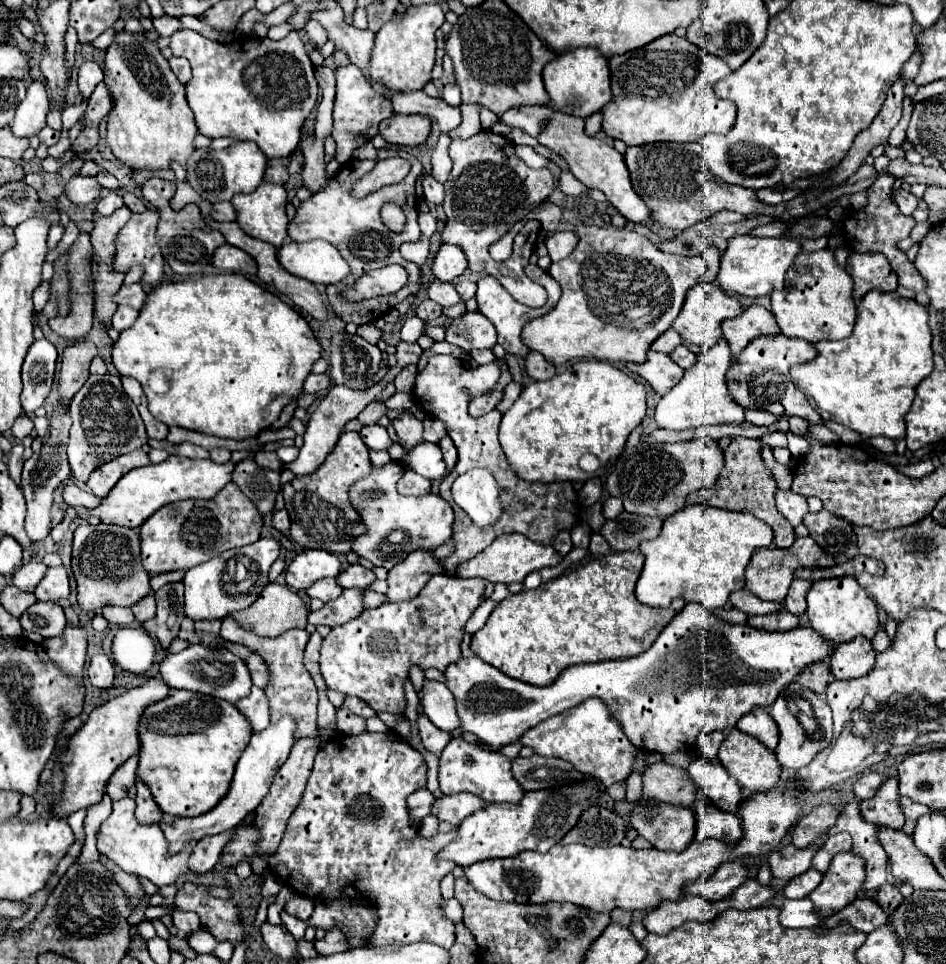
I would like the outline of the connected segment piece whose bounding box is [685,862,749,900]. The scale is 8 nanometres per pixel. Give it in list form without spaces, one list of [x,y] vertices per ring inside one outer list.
[[[725,862],[721,870],[717,870],[709,878],[701,878],[685,888],[687,894],[699,894],[707,900],[723,900],[731,896],[745,880],[747,880],[747,866],[741,862]]]

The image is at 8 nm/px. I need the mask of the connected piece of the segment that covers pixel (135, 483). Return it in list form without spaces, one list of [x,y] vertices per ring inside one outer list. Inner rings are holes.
[[[169,456],[161,464],[149,464],[143,468],[135,468],[125,478],[121,478],[113,492],[109,492],[101,504],[93,510],[95,516],[103,524],[117,524],[125,528],[139,528],[153,512],[163,508],[165,504],[185,500],[185,498],[211,498],[215,496],[227,482],[231,482],[233,462],[215,464],[213,460],[191,460],[183,456]]]

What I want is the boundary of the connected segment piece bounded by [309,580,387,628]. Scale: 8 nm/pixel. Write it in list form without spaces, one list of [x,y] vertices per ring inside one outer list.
[[[375,580],[373,584],[369,584],[365,590],[359,590],[359,588],[347,588],[341,592],[341,596],[333,602],[327,602],[321,610],[317,612],[311,612],[309,614],[309,622],[319,626],[319,624],[325,624],[329,628],[335,628],[335,626],[341,626],[353,618],[357,618],[361,612],[363,612],[363,594],[367,590],[377,590],[377,592],[385,592],[387,590],[387,584],[385,580]]]

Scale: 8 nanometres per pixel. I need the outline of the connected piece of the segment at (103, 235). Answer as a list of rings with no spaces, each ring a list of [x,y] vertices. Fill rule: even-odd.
[[[117,210],[113,216],[93,220],[95,228],[91,232],[93,244],[93,282],[95,282],[95,316],[101,322],[109,322],[117,304],[113,302],[113,294],[121,288],[125,274],[113,268],[115,260],[115,240],[121,228],[131,218],[131,210]]]

